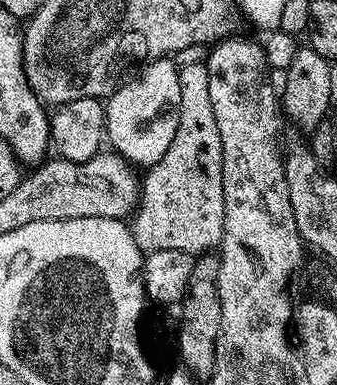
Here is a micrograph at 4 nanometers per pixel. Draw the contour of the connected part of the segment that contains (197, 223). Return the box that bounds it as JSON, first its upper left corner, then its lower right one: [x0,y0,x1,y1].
[131,62,224,255]

